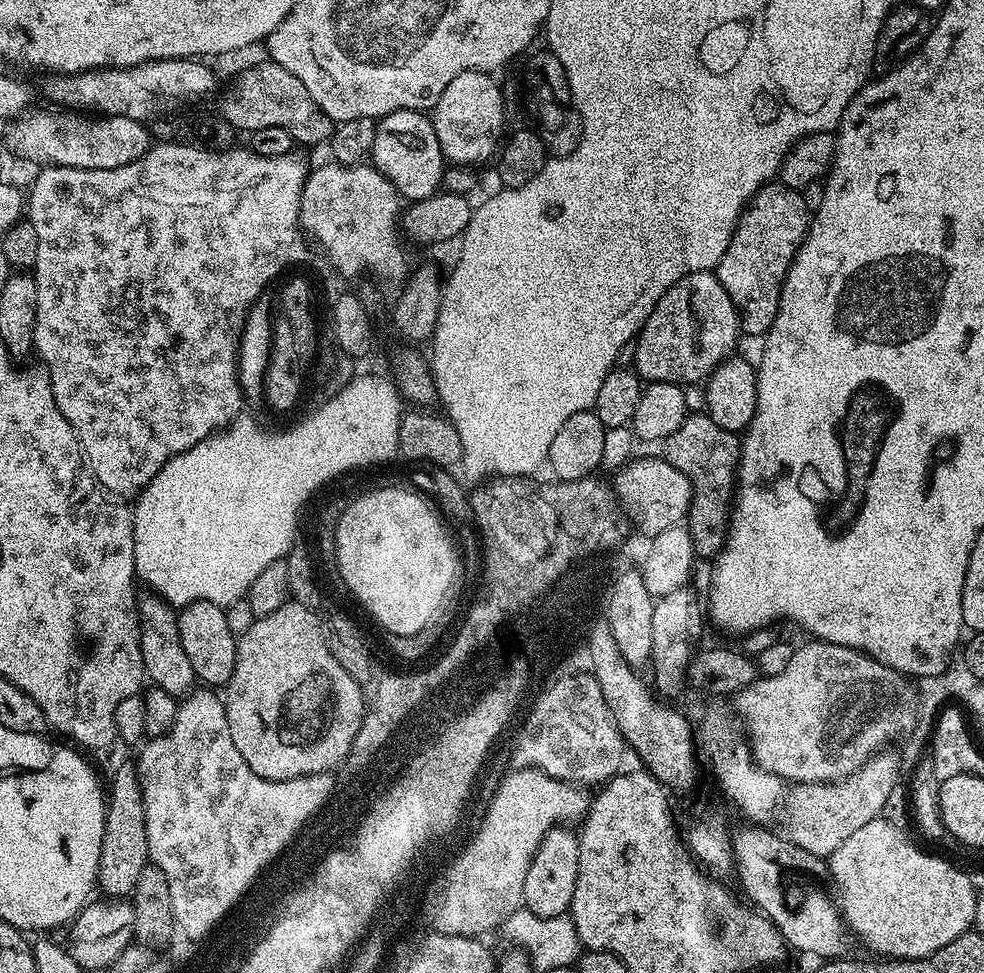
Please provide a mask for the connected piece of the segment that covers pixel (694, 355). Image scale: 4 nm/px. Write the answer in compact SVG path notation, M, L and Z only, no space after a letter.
M715 271L691 272L678 282L674 282L674 286L666 290L666 294L662 294L662 298L641 326L634 341L634 349L636 348L634 371L644 382L699 385L722 361L737 351L736 339L739 336L742 336L740 313L736 311L730 294L726 294Z

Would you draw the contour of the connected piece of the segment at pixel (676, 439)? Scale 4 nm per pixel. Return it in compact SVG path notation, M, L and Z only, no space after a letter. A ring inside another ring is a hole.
M688 414L666 439L663 459L686 474L692 483L692 504L688 508L686 527L692 533L697 557L715 558L724 547L741 447L737 433L722 430L722 426L718 426L718 422L711 420L707 414Z

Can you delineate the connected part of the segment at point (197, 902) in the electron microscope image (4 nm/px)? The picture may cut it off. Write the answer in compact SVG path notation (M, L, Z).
M200 686L188 693L179 701L176 710L176 721L174 726L167 732L165 736L158 736L149 739L147 743L139 749L140 760L138 759L138 771L140 773L140 789L144 795L144 821L146 822L146 842L148 843L148 859L154 866L158 866L158 870L162 870L162 874L166 874L166 882L170 882L170 906L172 907L172 918L180 919L180 924L192 934L204 932L209 928L213 920L224 912L232 904L232 900L239 896L240 890L248 884L252 876L256 875L256 870L268 860L269 856L276 853L276 849L280 848L284 841L288 840L288 836L296 831L296 826L300 824L304 817L324 800L325 792L328 792L328 780L323 777L316 777L310 780L296 780L291 784L265 784L263 778L258 774L254 774L254 770L250 770L250 766L246 766L246 758L242 758L242 754L238 754L238 746L234 746L234 738L230 738L230 726L226 722L226 710L224 709L224 701L219 695L215 696L215 691L209 690L207 687Z

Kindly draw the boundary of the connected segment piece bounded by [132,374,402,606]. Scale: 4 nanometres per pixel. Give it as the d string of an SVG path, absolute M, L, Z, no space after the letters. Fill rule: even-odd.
M356 374L336 396L325 399L317 412L309 414L305 420L297 422L293 428L285 432L267 432L259 428L247 414L241 415L232 421L226 428L219 432L213 432L202 442L195 444L193 448L187 448L182 454L167 460L158 470L158 474L146 485L143 492L135 497L132 508L132 525L134 526L134 558L136 559L136 571L139 577L152 586L151 591L167 600L173 606L183 606L195 600L209 600L221 606L233 604L235 600L243 600L247 597L248 588L274 562L284 554L294 542L295 532L292 524L296 524L296 508L300 508L300 500L324 480L324 476L332 476L332 472L340 472L340 468L348 468L348 464L361 464L364 468L364 460L379 460L380 463L390 461L393 455L397 455L400 443L398 442L398 430L400 429L400 417L402 415L402 397L393 381L379 380L376 376L361 376Z

